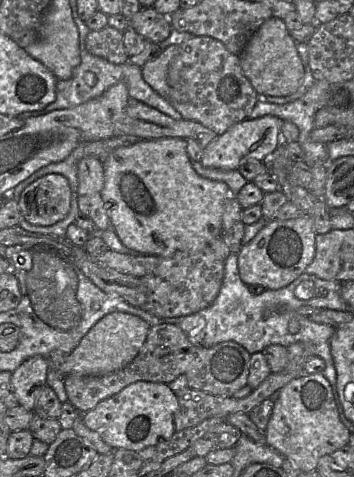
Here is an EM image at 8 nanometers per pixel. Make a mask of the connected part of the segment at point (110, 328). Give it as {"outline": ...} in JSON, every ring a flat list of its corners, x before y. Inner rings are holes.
{"outline":[[111,312,102,317,69,354,59,371,63,376,98,376,116,372,130,364,142,348,150,325,138,316,126,312]]}

